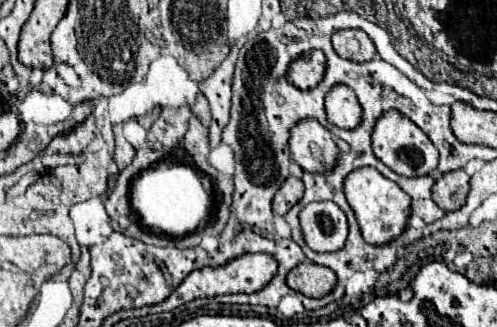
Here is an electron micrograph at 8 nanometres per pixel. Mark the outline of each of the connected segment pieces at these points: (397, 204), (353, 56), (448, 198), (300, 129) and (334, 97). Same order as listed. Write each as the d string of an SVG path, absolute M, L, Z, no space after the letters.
M359 168L351 172L345 180L345 196L355 210L361 234L369 244L385 246L405 232L411 216L411 196L407 196L393 180L385 178L379 170Z
M339 30L333 36L333 48L337 56L351 62L369 62L377 56L373 40L363 30Z
M465 170L449 172L435 182L433 200L441 210L453 212L453 210L459 210L465 204L469 188L471 188L469 176L465 174Z
M301 120L291 130L289 148L293 160L311 174L323 174L337 166L341 148L317 120Z
M335 86L325 96L325 110L327 120L343 130L353 130L361 126L361 114L363 108L355 96L355 92L347 86Z

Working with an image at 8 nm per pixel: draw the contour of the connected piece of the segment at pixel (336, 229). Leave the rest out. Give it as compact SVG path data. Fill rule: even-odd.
M311 202L299 214L305 242L315 252L339 252L349 234L345 212L333 202Z

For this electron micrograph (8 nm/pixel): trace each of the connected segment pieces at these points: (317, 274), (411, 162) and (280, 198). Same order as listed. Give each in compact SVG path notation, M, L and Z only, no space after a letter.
M309 260L295 266L287 276L287 286L309 298L327 296L329 292L333 292L335 284L337 284L337 276L331 268L311 264Z
M395 110L385 112L377 120L377 126L373 132L373 152L385 166L389 166L393 172L407 176L407 178L429 176L439 164L439 152L433 146L433 142L427 138L427 134Z
M295 176L287 178L281 190L273 198L273 212L279 216L285 216L303 198L303 192L305 192L305 186L299 178Z

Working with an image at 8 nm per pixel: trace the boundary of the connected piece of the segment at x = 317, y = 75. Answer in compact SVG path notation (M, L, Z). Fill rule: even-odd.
M315 50L315 52L309 52L307 56L301 56L299 60L295 60L289 68L287 78L297 88L311 90L323 80L325 70L327 70L325 54L321 50Z

